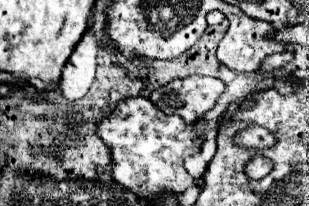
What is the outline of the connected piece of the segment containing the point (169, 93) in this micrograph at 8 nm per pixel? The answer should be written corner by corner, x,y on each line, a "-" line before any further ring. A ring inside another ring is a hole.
188,76
172,80
164,88
152,92
150,100
164,114
176,114
186,124
194,124
200,116
214,108
224,92
224,82
208,76

